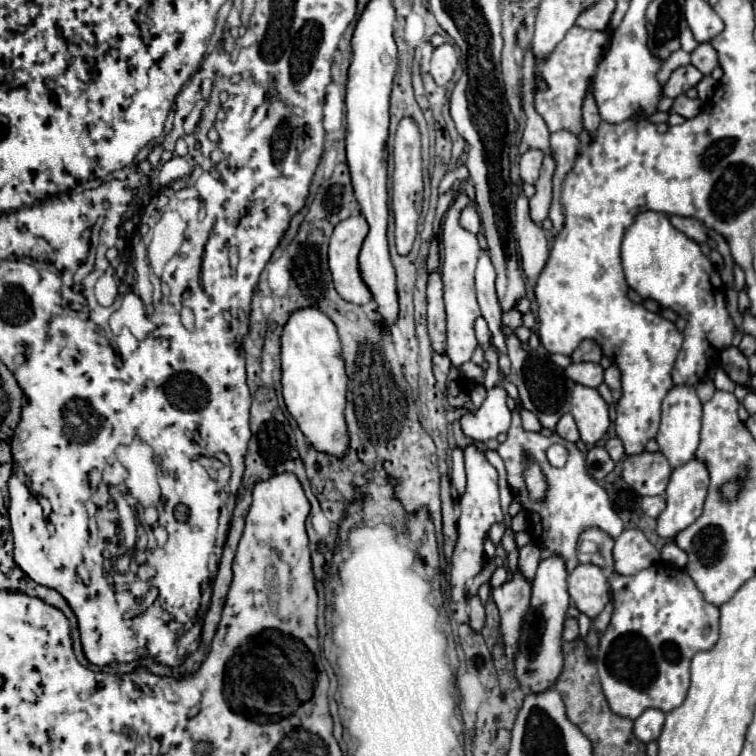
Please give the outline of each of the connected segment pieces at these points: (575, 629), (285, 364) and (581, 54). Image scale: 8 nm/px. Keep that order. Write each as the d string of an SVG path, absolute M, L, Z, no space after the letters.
M569 617L569 619L565 621L563 639L565 639L565 641L573 641L573 639L577 639L577 637L579 637L579 625L577 625L577 619Z
M301 307L291 311L287 323L283 325L281 385L289 413L313 447L341 457L347 449L347 427L343 419L347 375L335 323L317 307Z
M571 27L565 39L549 53L547 59L537 63L537 83L545 83L545 87L535 87L535 109L545 119L549 131L581 131L581 99L585 97L585 87L589 75L595 75L599 59L609 43L609 35L603 31L587 31L581 27Z

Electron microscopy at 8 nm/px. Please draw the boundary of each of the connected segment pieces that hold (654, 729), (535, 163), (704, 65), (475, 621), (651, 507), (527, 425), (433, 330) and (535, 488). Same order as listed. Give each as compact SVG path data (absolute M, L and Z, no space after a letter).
M647 709L647 711L643 711L643 713L635 719L633 733L635 733L637 739L641 739L643 743L655 741L657 735L661 733L663 721L665 721L665 713L663 713L663 711L659 711L659 709Z
M529 149L521 155L521 179L527 183L535 183L539 169L543 163L543 153L539 149Z
M701 43L691 53L691 65L697 67L703 75L709 75L717 67L717 51L711 47L711 43Z
M469 597L467 603L469 603L469 623L475 633L481 633L485 625L485 607L481 605L479 597Z
M657 495L657 497L643 497L641 499L641 509L645 511L645 515L649 517L659 517L661 511L665 509L665 495Z
M521 409L521 419L523 419L523 429L531 431L531 433L539 433L541 431L541 423L537 421L537 417L531 411Z
M433 273L427 285L427 327L431 347L445 355L445 307L443 307L443 285L441 275Z
M529 463L529 465L525 467L525 473L523 475L525 477L526 485L529 487L531 499L541 501L543 495L545 495L545 479L543 479L541 469L537 467L537 463Z

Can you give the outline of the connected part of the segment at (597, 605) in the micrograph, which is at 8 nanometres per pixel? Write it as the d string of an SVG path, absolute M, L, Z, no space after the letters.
M593 563L577 565L569 573L569 595L581 613L593 619L601 607L605 607L609 583L601 567Z

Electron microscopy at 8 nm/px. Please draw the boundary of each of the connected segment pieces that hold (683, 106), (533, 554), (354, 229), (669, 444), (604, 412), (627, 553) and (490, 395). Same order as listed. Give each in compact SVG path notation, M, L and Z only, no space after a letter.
M685 95L677 97L675 99L675 111L679 115L683 115L685 119L693 119L701 111L701 101L699 99L687 99Z
M527 543L521 551L519 551L519 563L521 563L521 573L531 581L535 575L535 569L539 565L541 559L541 549L537 543Z
M353 215L335 227L331 241L329 241L329 269L333 275L333 283L337 287L337 293L345 301L351 301L351 303L369 303L373 299L373 293L365 285L361 271L359 271L359 251L361 251L361 245L365 241L367 233L369 233L369 225L367 225L365 217Z
M683 385L673 387L667 397L663 399L663 413L661 413L661 427L657 431L657 443L659 451L669 459L671 467L681 467L687 461L695 457L699 433L701 433L701 421L703 421L703 405L695 393L695 387Z
M575 385L570 392L571 415L581 433L581 441L597 443L609 429L609 405L597 389Z
M637 529L637 535L619 535L613 547L615 571L621 575L635 575L637 571L659 563L659 551L647 541L647 537Z
M501 387L489 389L483 405L475 411L467 411L461 417L463 433L473 441L495 439L499 433L505 433L511 425L511 411L505 399L507 399L505 389Z

